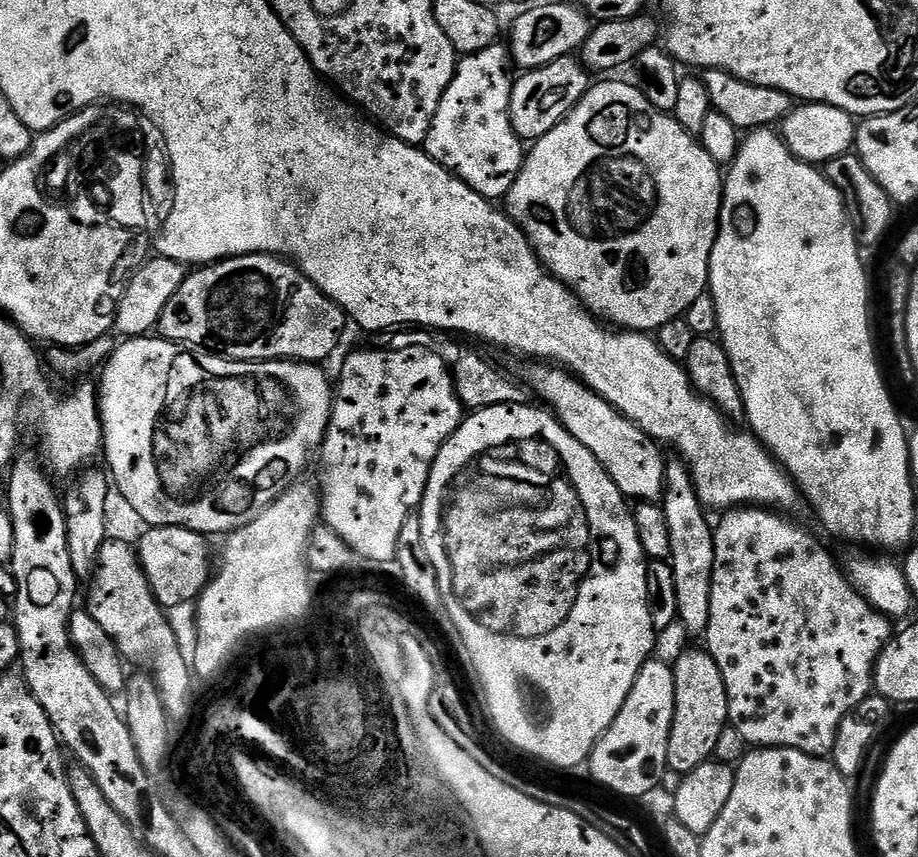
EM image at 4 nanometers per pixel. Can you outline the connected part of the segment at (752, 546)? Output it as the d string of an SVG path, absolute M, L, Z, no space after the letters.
M741 506L734 508L723 513L724 516L720 520L720 525L717 523L714 528L714 535L716 541L714 542L714 574L712 575L712 589L710 590L710 622L708 623L708 630L706 639L706 651L712 657L712 661L718 666L718 670L722 670L722 682L726 686L726 698L728 699L728 722L742 739L745 745L759 746L762 748L793 748L794 750L802 750L811 756L827 757L832 751L834 746L834 738L838 734L838 726L842 722L842 718L846 718L846 714L850 714L850 710L854 710L854 706L858 706L864 701L868 695L873 691L874 685L872 683L872 672L876 668L876 660L880 656L880 652L884 649L884 645L892 639L894 635L894 627L892 628L893 621L882 613L876 611L875 608L870 607L866 602L866 598L856 591L852 581L848 579L847 575L836 565L836 560L807 532L804 528L799 528L792 520L787 520L787 515L777 514L775 511L769 510L763 506Z

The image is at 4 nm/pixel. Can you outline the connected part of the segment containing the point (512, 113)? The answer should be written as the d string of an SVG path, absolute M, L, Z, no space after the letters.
M563 56L547 64L545 68L533 68L515 77L508 103L508 117L512 130L525 142L535 142L554 130L560 121L572 111L590 87L589 69L579 59Z

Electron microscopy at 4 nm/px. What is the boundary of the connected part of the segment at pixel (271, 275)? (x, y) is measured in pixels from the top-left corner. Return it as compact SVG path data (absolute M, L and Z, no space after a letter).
M230 256L226 260L197 267L178 286L174 298L166 302L158 332L165 340L223 354L230 360L302 360L320 364L340 344L346 317L324 291L305 276L295 263L278 256Z

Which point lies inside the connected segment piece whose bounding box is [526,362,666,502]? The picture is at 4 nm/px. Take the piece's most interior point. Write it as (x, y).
(633, 461)

